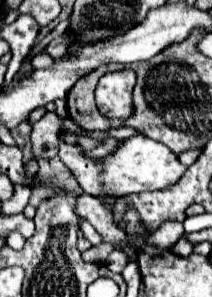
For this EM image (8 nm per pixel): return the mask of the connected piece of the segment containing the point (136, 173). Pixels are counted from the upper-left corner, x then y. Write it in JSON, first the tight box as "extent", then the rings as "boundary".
{"extent":[59,132,187,198],"boundary":[[[75,132],[59,134],[61,162],[73,172],[73,176],[77,178],[83,192],[91,194],[91,196],[117,198],[117,196],[125,196],[125,194],[133,194],[133,192],[161,190],[161,188],[177,182],[177,178],[181,178],[181,174],[187,170],[169,148],[165,148],[161,142],[145,138],[143,134],[125,138],[123,142],[119,142],[119,146],[111,154],[107,154],[103,158],[89,156],[89,152],[93,148],[97,148],[101,142],[103,140],[91,138],[87,134],[75,134]]]}

